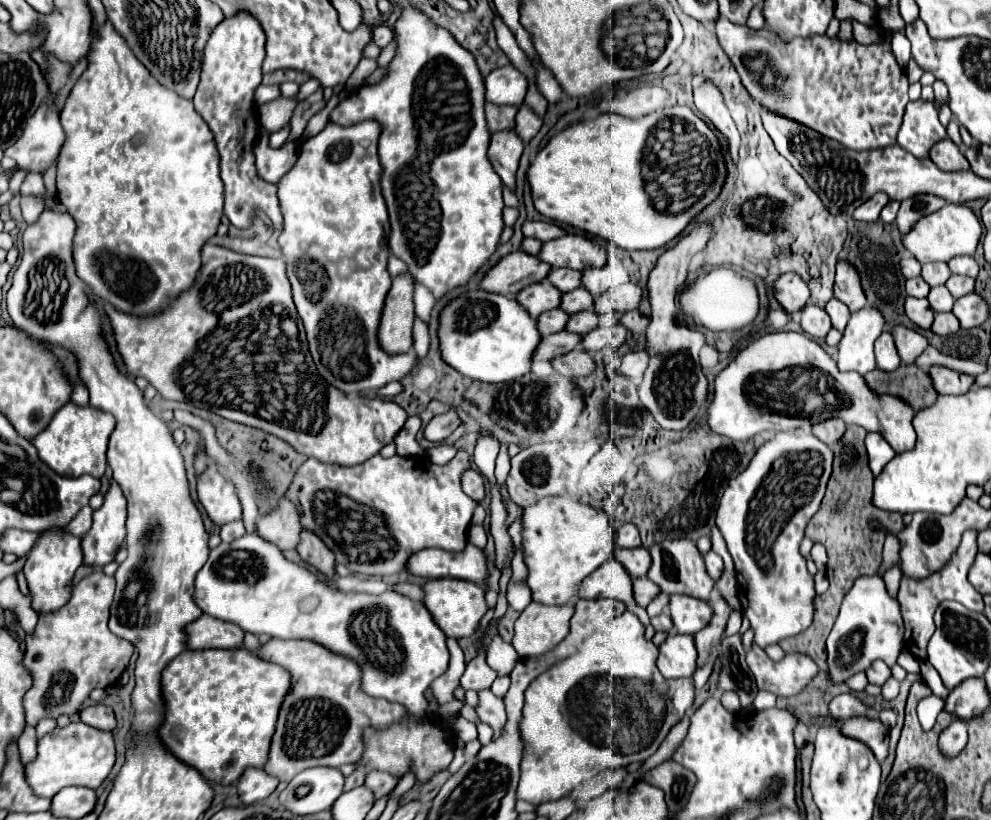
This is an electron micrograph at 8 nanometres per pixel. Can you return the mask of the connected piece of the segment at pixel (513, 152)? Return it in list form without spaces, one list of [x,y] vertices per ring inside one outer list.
[[[515,128],[491,134],[491,142],[487,150],[489,162],[503,180],[503,184],[509,186],[511,190],[515,188],[515,172],[519,166],[521,152],[523,152],[523,140],[517,136]]]

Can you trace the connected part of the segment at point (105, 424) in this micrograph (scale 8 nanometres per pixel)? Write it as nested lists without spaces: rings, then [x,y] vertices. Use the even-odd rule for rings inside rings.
[[[67,402],[61,410],[57,410],[49,426],[39,436],[33,438],[33,446],[37,448],[39,458],[51,470],[63,476],[89,474],[89,476],[101,478],[107,468],[105,452],[107,452],[107,442],[109,442],[113,428],[115,428],[115,418],[111,414],[97,410],[89,404],[77,406],[73,402]]]

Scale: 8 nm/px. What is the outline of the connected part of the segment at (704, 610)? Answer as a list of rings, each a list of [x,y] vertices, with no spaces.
[[[683,594],[669,596],[669,610],[675,632],[679,634],[697,634],[711,620],[711,606],[707,602]]]

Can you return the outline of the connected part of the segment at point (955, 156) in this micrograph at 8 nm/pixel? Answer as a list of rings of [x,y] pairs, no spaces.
[[[949,138],[939,140],[939,142],[931,148],[929,158],[931,158],[939,168],[943,168],[943,170],[947,170],[947,172],[969,170],[967,158],[963,156],[963,152],[961,152]]]

